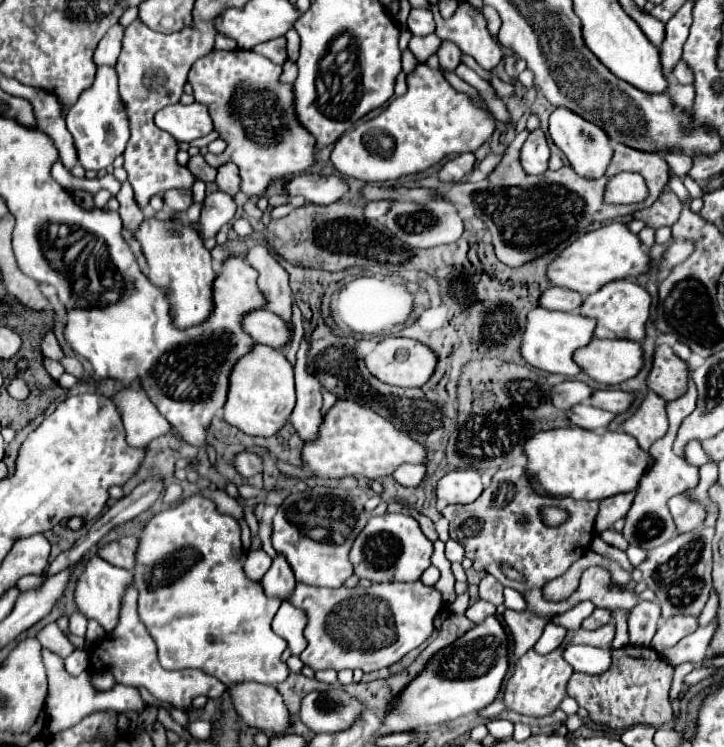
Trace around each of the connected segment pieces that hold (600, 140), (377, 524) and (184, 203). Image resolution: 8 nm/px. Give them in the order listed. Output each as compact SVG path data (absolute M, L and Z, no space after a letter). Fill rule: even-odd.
M557 107L551 117L549 117L549 135L553 139L553 143L565 153L565 157L569 159L571 167L581 175L581 177L587 177L587 179L597 179L597 177L603 177L605 175L605 169L607 165L611 163L611 147L609 147L609 139L607 135L595 127L593 123L585 121L583 117L575 115L573 111L569 109L561 109Z
M383 513L369 519L365 529L355 537L349 551L353 575L369 581L417 581L431 565L433 543L423 535L419 523L405 513Z
M171 189L163 197L165 197L165 205L173 211L187 211L193 205L191 189Z

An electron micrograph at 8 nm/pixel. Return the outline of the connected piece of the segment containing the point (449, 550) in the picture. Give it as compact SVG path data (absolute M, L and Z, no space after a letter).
M449 539L445 543L445 555L451 563L462 562L465 557L465 550L463 546L453 539Z

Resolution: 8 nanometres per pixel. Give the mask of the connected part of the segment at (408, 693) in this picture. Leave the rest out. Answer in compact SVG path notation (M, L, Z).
M491 615L481 625L469 629L453 645L441 649L427 669L413 679L391 705L383 731L409 731L415 727L431 727L451 723L469 713L477 713L495 701L509 669L509 635L501 621Z

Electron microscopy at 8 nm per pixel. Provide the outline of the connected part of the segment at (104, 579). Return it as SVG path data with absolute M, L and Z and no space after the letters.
M93 555L87 563L87 569L79 577L79 583L77 583L77 589L75 589L77 607L87 619L95 619L107 633L111 633L111 629L119 623L121 601L123 601L123 595L125 595L129 585L133 585L131 571L115 567L115 565L107 563L105 559L101 559L99 555Z

